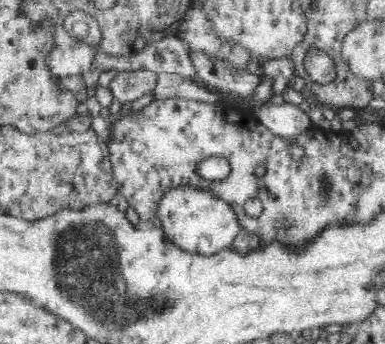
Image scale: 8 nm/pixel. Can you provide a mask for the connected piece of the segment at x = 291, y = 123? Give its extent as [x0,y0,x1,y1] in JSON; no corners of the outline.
[251,103,314,138]

